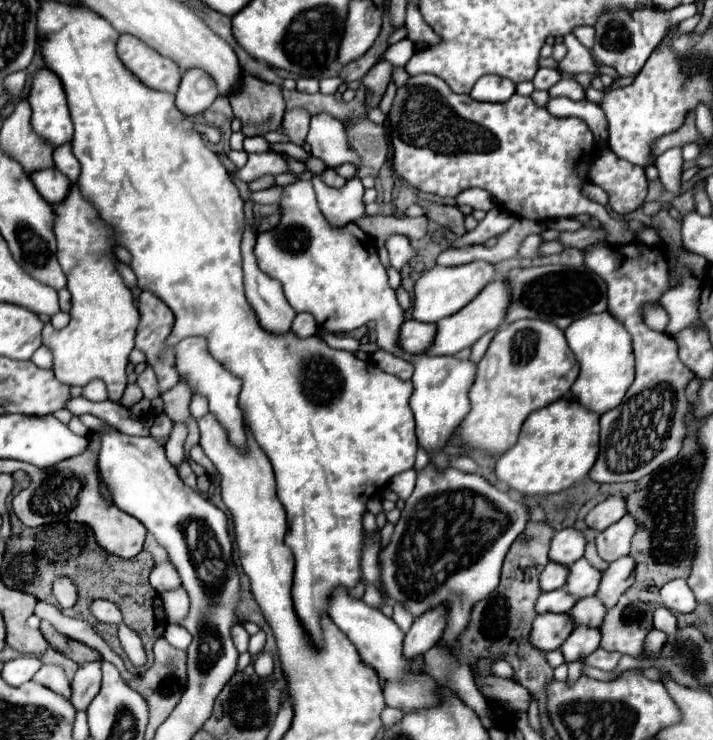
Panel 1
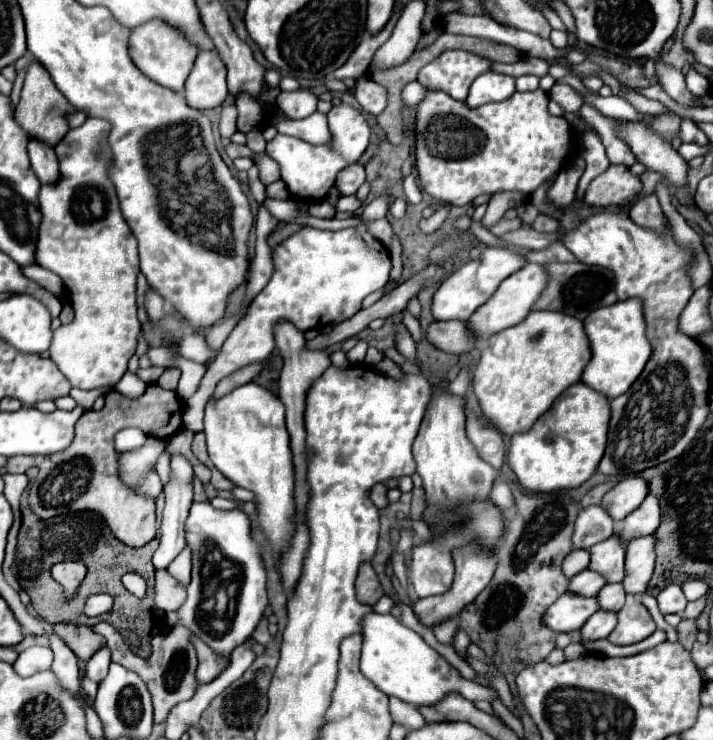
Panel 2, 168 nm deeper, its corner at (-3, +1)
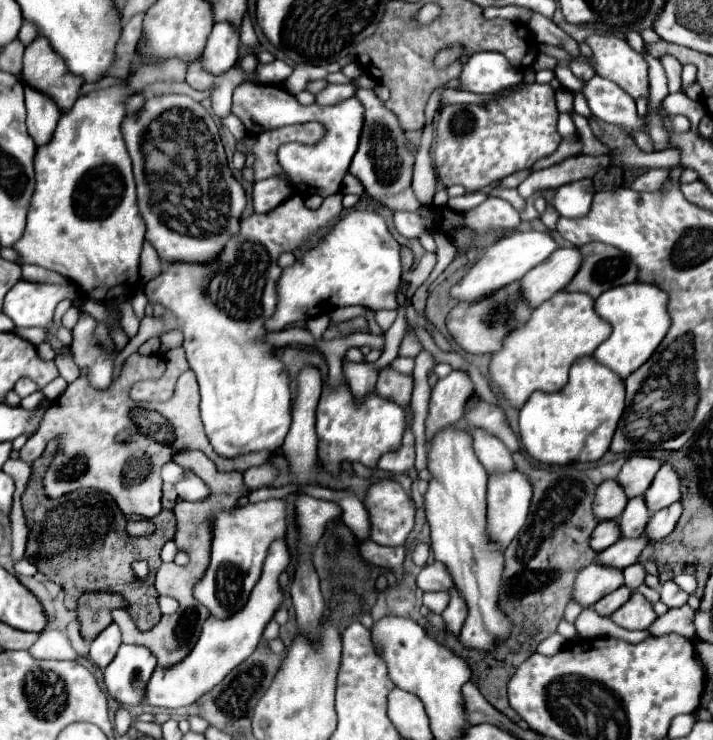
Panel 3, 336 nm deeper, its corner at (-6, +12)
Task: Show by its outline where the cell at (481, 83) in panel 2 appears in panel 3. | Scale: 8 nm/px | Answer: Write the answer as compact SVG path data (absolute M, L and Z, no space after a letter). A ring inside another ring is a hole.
M477 52L463 66L459 88L475 94L495 94L503 88L511 88L521 82L523 82L521 70L511 66L503 54Z

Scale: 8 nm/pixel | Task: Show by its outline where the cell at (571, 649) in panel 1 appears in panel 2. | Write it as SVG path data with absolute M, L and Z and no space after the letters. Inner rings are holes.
M598 609L588 621L586 621L586 625L580 629L580 633L582 633L582 639L584 641L588 641L588 639L606 639L610 633L612 633L612 629L616 627L616 621L618 621L618 617L616 617L616 613L614 611L604 611L604 609Z

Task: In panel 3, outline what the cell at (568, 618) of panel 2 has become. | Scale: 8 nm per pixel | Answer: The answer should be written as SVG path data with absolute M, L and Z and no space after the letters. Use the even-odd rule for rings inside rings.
M591 564L583 568L583 572L579 572L579 576L575 578L573 600L581 606L593 606L597 600L617 590L619 586L623 586L621 570Z

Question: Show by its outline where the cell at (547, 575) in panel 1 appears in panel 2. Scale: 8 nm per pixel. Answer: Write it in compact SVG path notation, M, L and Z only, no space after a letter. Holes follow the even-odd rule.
M576 549L576 551L572 551L572 553L564 559L564 563L562 563L564 573L566 573L568 577L574 577L576 573L584 571L588 565L590 565L590 551L586 551L586 549Z

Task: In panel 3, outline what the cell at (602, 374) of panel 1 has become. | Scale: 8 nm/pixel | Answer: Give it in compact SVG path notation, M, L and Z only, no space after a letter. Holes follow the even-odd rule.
M625 284L619 288L611 288L603 292L595 300L595 312L611 324L611 336L593 352L593 358L603 366L617 372L621 378L627 378L641 364L649 360L655 348L661 344L665 332L671 326L671 318L667 314L667 294L653 284Z

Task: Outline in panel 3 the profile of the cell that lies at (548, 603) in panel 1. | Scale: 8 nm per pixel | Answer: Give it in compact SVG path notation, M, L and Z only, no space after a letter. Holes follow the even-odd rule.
M641 536L637 540L629 540L629 538L621 538L617 540L611 548L599 552L595 556L595 564L611 564L611 568L627 568L631 564L637 562L639 554L645 550L647 546L647 538Z

